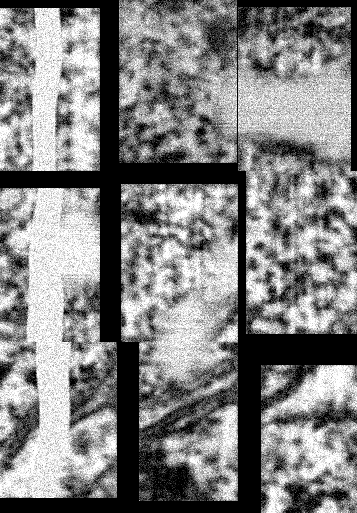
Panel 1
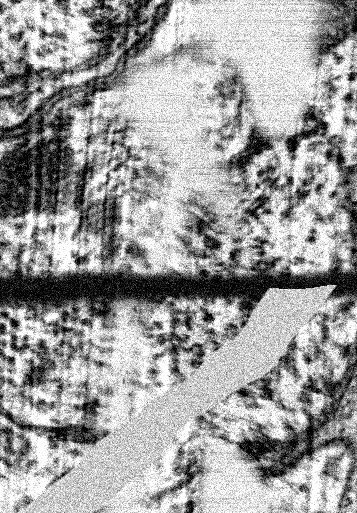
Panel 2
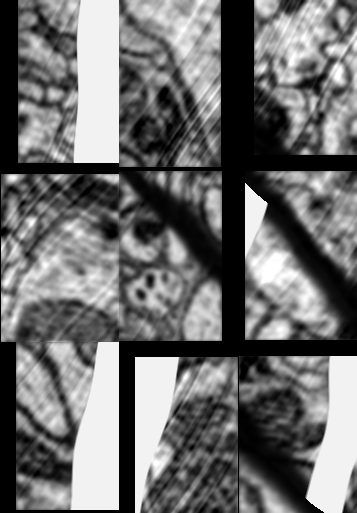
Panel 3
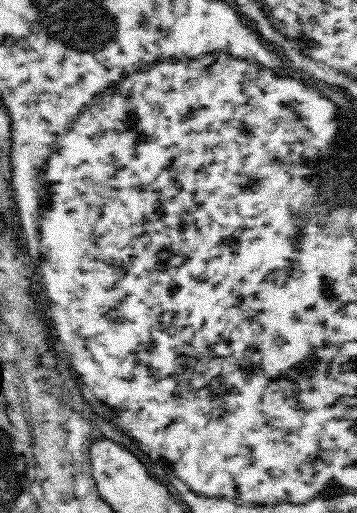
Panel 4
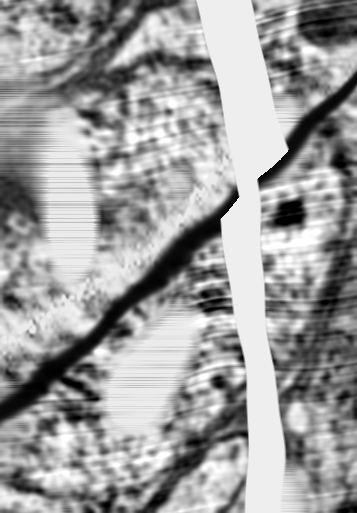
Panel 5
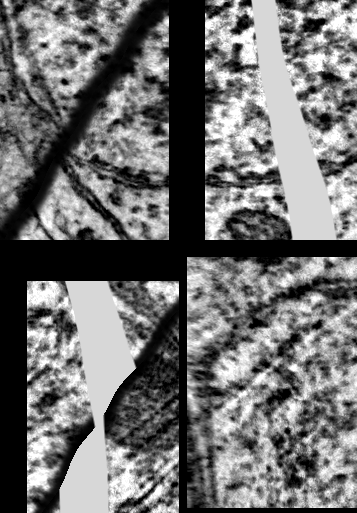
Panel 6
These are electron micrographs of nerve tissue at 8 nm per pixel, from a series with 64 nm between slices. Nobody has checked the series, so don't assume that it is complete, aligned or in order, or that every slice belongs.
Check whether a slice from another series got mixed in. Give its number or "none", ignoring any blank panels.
3

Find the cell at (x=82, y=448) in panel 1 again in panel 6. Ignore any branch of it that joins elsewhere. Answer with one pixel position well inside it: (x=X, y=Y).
(x=76, y=227)

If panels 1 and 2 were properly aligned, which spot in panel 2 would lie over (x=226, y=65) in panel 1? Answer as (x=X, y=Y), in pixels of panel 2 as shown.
(x=112, y=246)

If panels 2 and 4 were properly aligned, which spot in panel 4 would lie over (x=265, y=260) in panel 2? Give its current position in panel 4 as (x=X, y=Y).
(x=126, y=243)

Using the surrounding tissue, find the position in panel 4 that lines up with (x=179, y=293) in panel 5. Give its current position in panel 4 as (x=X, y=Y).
(x=168, y=314)

